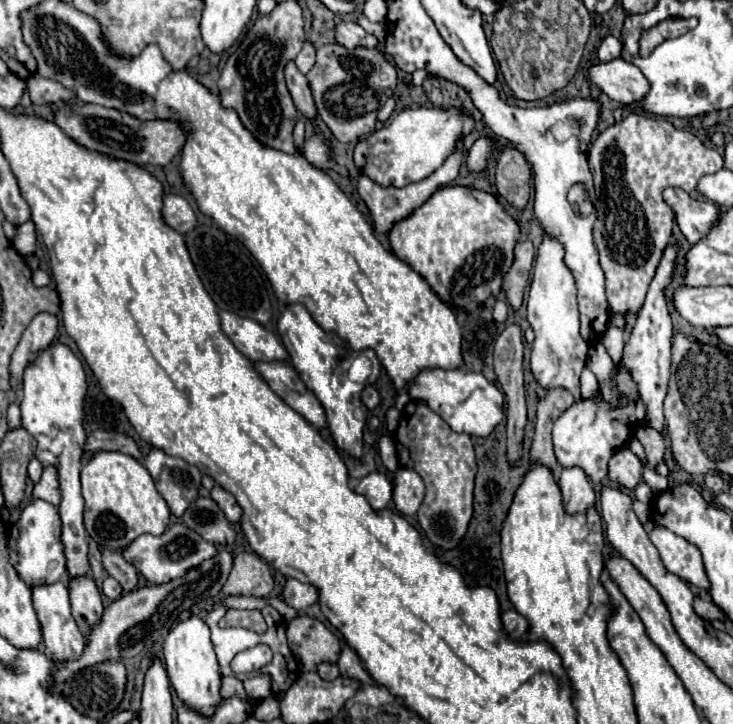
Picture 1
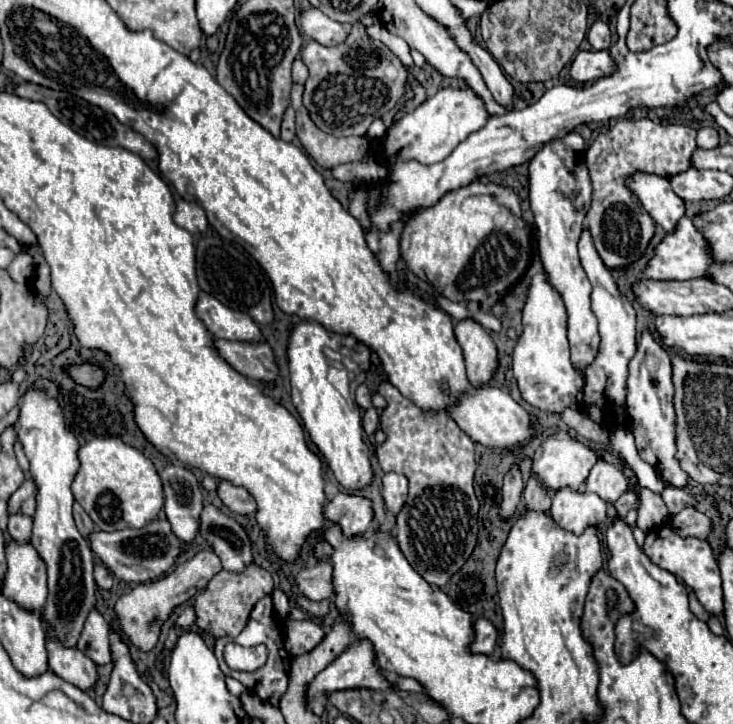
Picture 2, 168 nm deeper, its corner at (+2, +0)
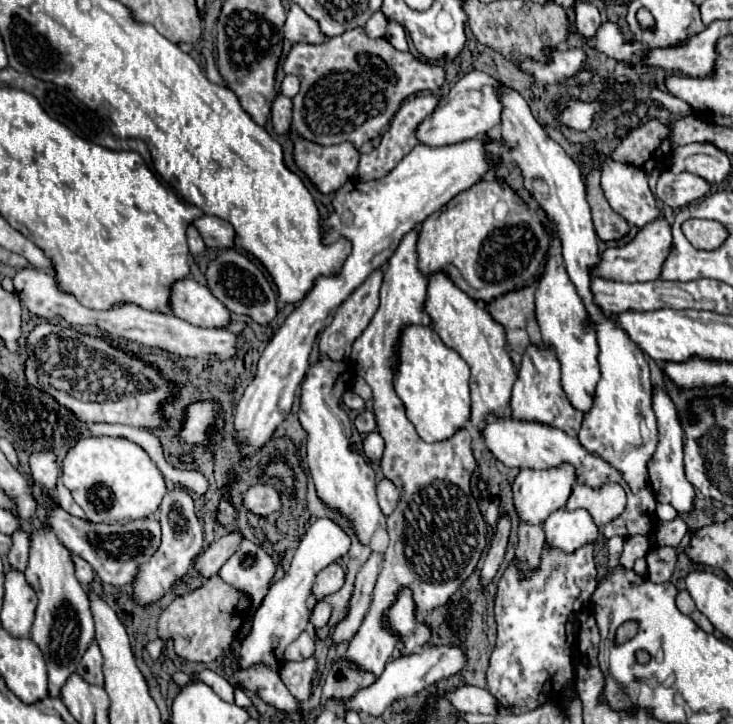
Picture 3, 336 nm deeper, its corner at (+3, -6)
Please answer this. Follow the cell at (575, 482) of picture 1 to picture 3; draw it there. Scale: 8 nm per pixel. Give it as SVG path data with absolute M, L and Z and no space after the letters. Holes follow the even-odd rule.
M557 509L543 523L543 531L545 531L545 543L565 553L573 553L579 547L593 543L599 535L597 525L593 523L591 515L585 509L577 511Z

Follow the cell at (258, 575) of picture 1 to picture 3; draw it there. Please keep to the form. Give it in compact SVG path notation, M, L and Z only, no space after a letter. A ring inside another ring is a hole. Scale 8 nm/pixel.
M219 575L209 577L199 589L193 589L177 597L157 621L159 639L171 639L173 649L179 657L193 663L211 663L217 661L235 639L239 627L249 609L249 597L227 585ZM241 607L241 609L239 609Z

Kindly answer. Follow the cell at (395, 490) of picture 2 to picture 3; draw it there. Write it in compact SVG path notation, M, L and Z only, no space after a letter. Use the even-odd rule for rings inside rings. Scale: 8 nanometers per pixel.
M381 479L377 483L377 499L383 515L391 515L399 501L399 489L389 479Z

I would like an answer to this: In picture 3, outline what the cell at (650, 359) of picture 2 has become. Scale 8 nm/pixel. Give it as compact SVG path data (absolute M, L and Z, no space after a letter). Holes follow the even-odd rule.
M661 389L653 393L653 411L657 417L657 427L659 427L659 445L657 445L653 459L649 461L651 489L659 503L669 503L679 515L689 515L693 511L695 489L683 473L683 427L679 423L679 415L677 415L673 401Z

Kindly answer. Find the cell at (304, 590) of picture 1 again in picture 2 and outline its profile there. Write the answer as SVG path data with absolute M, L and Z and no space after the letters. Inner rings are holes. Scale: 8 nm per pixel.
M320 561L312 567L304 567L296 575L296 585L300 593L310 601L322 601L332 597L332 565Z

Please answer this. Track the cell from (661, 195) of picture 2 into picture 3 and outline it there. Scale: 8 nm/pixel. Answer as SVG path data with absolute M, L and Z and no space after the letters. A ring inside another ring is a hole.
M583 147L579 151L579 157L581 159L599 157L599 171L601 171L601 189L603 189L603 195L605 195L607 203L611 205L611 209L615 213L619 213L621 217L625 217L631 227L643 227L645 223L649 223L649 221L653 221L655 217L661 215L661 209L657 207L657 203L655 203L655 199L653 199L653 195L649 191L645 173L641 169L637 169L633 165L611 161L609 157L605 157L603 153L599 153L597 149L587 149L587 147Z

